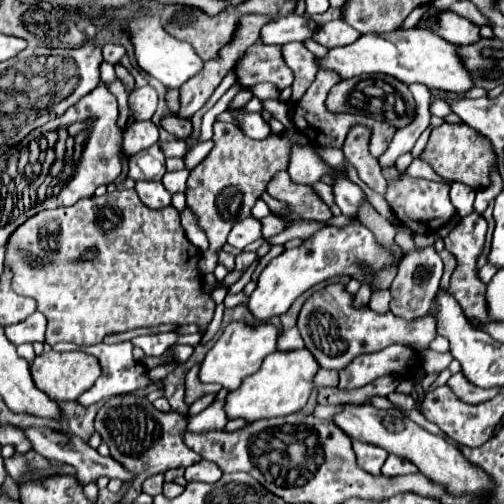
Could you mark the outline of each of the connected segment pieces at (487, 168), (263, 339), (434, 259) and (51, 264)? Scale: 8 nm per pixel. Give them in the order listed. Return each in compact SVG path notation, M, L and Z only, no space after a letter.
M442 124L432 128L426 150L422 152L422 160L426 160L442 178L462 182L478 190L490 186L490 172L496 168L496 152L492 150L492 144L468 124Z
M236 320L236 322L228 324L222 330L220 338L214 342L214 346L208 350L208 354L202 362L202 368L200 368L200 380L202 382L216 382L222 388L236 390L248 374L254 374L260 368L262 360L268 354L276 352L276 338L278 338L278 328L270 322L250 326L244 320Z
M420 248L416 252L404 254L404 258L398 266L398 274L390 286L390 292L392 292L390 312L404 320L422 318L432 308L432 300L438 294L440 278L442 278L442 258L438 256L438 252L434 248Z
M116 190L110 196L104 194L98 200L96 198L82 198L76 202L76 206L68 208L56 208L56 210L44 210L42 214L36 214L28 222L24 222L8 240L6 244L6 262L14 272L12 286L20 296L28 296L36 300L36 310L46 316L48 328L46 328L46 344L54 346L56 342L74 342L78 346L90 346L102 342L104 336L108 334L118 334L142 326L158 326L158 324L198 324L202 328L202 334L206 332L212 314L214 314L214 302L210 296L200 292L202 288L202 274L198 270L198 260L200 260L200 250L186 238L184 228L180 226L180 214L176 208L168 206L162 210L150 210L144 206L136 194L136 190Z

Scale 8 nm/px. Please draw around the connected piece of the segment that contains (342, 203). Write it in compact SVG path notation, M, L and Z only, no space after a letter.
M338 176L336 184L334 184L334 196L336 196L336 204L342 210L344 216L354 218L358 212L358 206L364 198L362 188L358 184L354 184L350 178Z

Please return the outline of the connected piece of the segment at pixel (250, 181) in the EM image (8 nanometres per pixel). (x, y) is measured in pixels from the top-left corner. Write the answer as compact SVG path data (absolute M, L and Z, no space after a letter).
M215 121L213 126L214 146L208 156L190 170L186 182L186 206L194 212L198 226L206 232L210 240L210 248L202 254L200 270L204 274L212 274L218 266L218 250L226 244L226 236L230 228L250 216L254 202L266 190L272 176L280 170L288 168L290 162L290 148L292 144L308 144L310 140L304 138L294 126L288 132L268 136L264 140L248 138L240 128L232 123Z

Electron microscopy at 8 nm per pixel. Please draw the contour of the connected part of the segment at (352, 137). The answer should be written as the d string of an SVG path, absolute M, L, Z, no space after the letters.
M354 126L342 146L344 156L348 162L358 170L362 182L366 182L372 190L384 194L386 192L386 180L380 172L378 160L368 152L368 140L370 140L371 130L366 126Z

